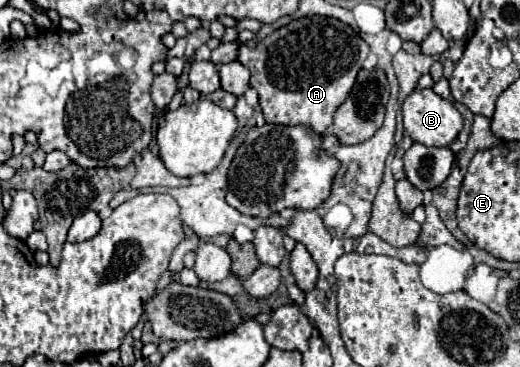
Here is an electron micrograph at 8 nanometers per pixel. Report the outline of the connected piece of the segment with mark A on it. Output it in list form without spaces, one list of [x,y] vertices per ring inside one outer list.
[[[305,16],[277,28],[255,48],[241,46],[239,60],[251,70],[251,88],[259,94],[267,124],[307,126],[323,134],[333,122],[335,108],[349,96],[367,52],[367,42],[351,32],[351,26],[327,16]]]

